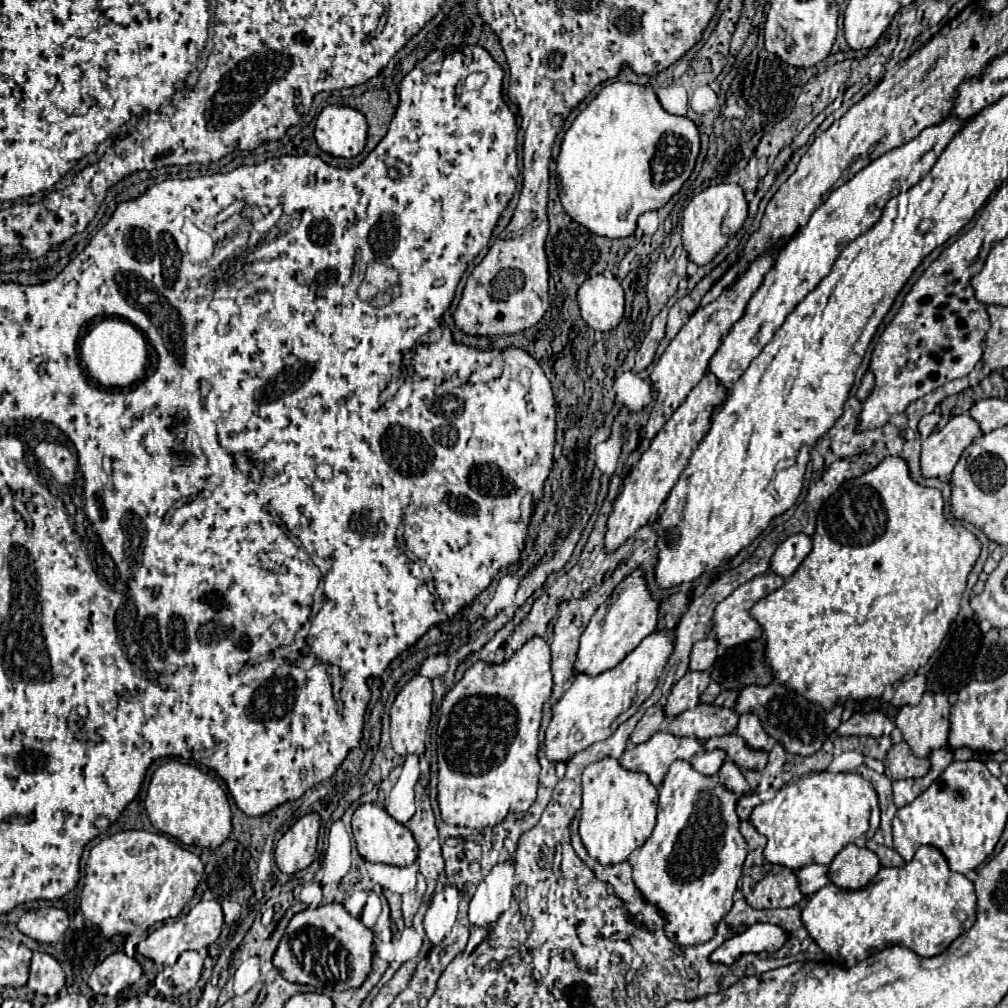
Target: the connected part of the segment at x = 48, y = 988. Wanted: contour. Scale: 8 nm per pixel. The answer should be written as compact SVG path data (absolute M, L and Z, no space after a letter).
M34 951L30 979L28 979L28 987L34 993L54 997L64 987L64 979L66 979L64 969L60 967L60 963L52 955Z

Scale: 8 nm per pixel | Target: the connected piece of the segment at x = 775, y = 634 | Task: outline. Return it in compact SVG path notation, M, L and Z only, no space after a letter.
M886 457L882 463L878 463L874 469L866 471L864 475L842 483L840 489L824 501L822 509L818 511L816 531L812 535L812 551L808 553L808 557L802 561L802 565L796 569L794 575L784 579L784 585L780 589L766 595L750 609L750 615L762 625L766 633L766 663L772 667L776 679L780 679L786 687L794 689L806 699L822 705L826 711L830 711L836 705L836 701L880 697L886 685L892 685L898 679L902 679L906 673L926 665L930 655L940 647L942 639L950 629L950 623L956 619L960 611L960 601L966 589L966 581L978 555L980 555L980 539L974 533L970 533L966 527L952 525L944 519L944 499L940 489L924 487L916 483L910 477L908 465L902 457Z

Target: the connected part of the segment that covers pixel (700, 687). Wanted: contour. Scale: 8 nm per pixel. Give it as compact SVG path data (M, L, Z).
M688 671L676 685L672 687L672 693L668 695L668 701L664 705L668 717L676 717L688 709L694 709L700 701L700 693L710 685L710 675L706 671Z

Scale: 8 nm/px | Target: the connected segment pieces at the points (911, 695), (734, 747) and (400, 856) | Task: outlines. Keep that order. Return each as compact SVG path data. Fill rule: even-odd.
M916 675L908 681L902 681L896 687L896 693L892 697L892 705L902 707L902 705L916 705L926 691L926 675Z
M728 733L728 735L722 735L722 737L712 737L704 745L706 745L706 749L724 749L726 755L730 757L730 761L734 761L738 767L744 767L744 769L762 771L768 763L768 753L766 751L750 747L736 733Z
M362 803L352 815L352 833L356 839L358 853L370 863L390 863L398 867L412 865L418 857L418 845L408 827L392 819L384 807L376 803Z

